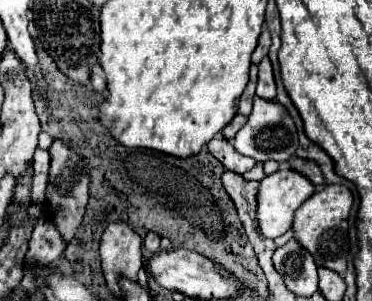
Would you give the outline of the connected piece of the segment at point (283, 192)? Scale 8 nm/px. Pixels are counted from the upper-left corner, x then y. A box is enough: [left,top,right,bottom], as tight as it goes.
[257,169,315,239]

